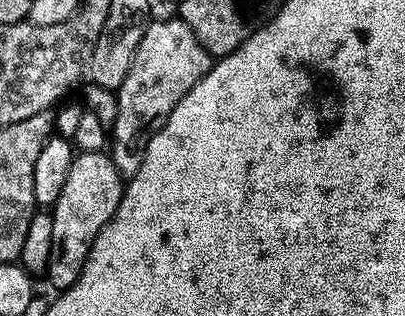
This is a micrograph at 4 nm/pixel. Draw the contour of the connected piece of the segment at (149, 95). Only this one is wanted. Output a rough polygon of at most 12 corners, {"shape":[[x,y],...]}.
{"shape":[[151,19],[116,89],[108,155],[124,178],[212,57]]}

